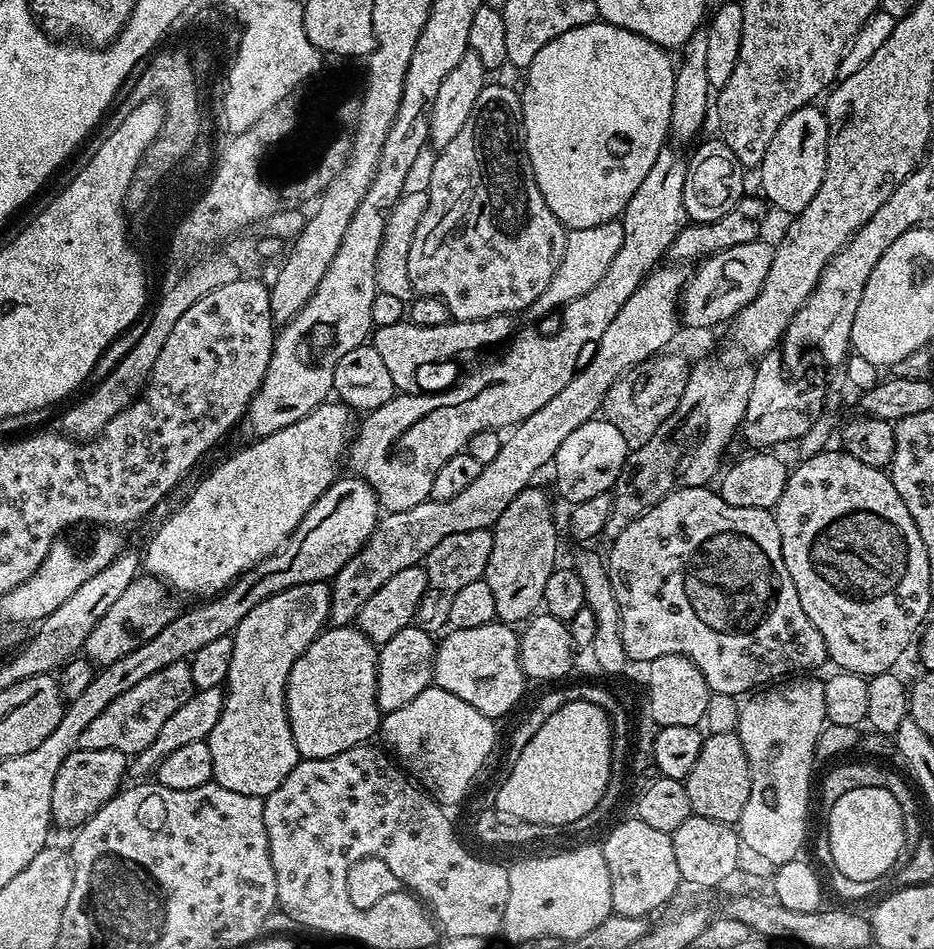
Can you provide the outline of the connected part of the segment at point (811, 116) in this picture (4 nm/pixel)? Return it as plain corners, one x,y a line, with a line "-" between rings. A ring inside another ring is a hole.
805,106
794,110
794,114
787,116
782,126
778,126
770,147
766,149
766,158
762,158
760,163
758,175
760,188
764,191
763,199
787,214
806,210
806,206
810,206
810,198
818,194
818,186
822,186
827,161
828,117
823,107

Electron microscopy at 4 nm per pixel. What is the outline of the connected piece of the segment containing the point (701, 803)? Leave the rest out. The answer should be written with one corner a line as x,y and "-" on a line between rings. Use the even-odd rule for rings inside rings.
735,731
705,735
702,750
698,750
698,762
694,762
694,770
690,770
684,785
693,816
710,818
723,824
737,823
751,794
751,778
746,752

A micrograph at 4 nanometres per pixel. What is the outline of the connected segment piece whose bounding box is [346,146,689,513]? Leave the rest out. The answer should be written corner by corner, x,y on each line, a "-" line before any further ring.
665,146
654,158
654,166
650,166
642,186
634,190
634,198
623,210
624,237
614,262
610,262
610,270
602,274
602,282
594,290
586,290
582,298
564,305
559,313
560,329
553,336
517,331
501,360
482,365
457,388
433,396
412,391
393,395
382,406
371,409
361,424
359,421
346,453
346,464
352,467
353,477
366,481
376,491
385,513
410,510
410,506
429,499
438,470
454,454
465,451
474,434
487,428
508,430
521,424
568,385
581,363
580,351
587,344
595,345
606,334
614,314
626,306
626,298
638,290
649,272
663,261
660,259
669,255
674,238
689,223
684,205
687,169
685,153
675,152
672,146

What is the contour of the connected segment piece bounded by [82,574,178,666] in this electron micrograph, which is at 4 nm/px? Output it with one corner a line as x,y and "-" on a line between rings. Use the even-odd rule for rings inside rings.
139,574
130,581
117,596
112,598
113,605
102,618
98,618
84,642
83,655
91,660
93,665
103,666
118,662
126,654
154,638
154,634
162,631
162,626
170,623
178,614
178,607
172,600
166,600
167,585
157,581
155,577

